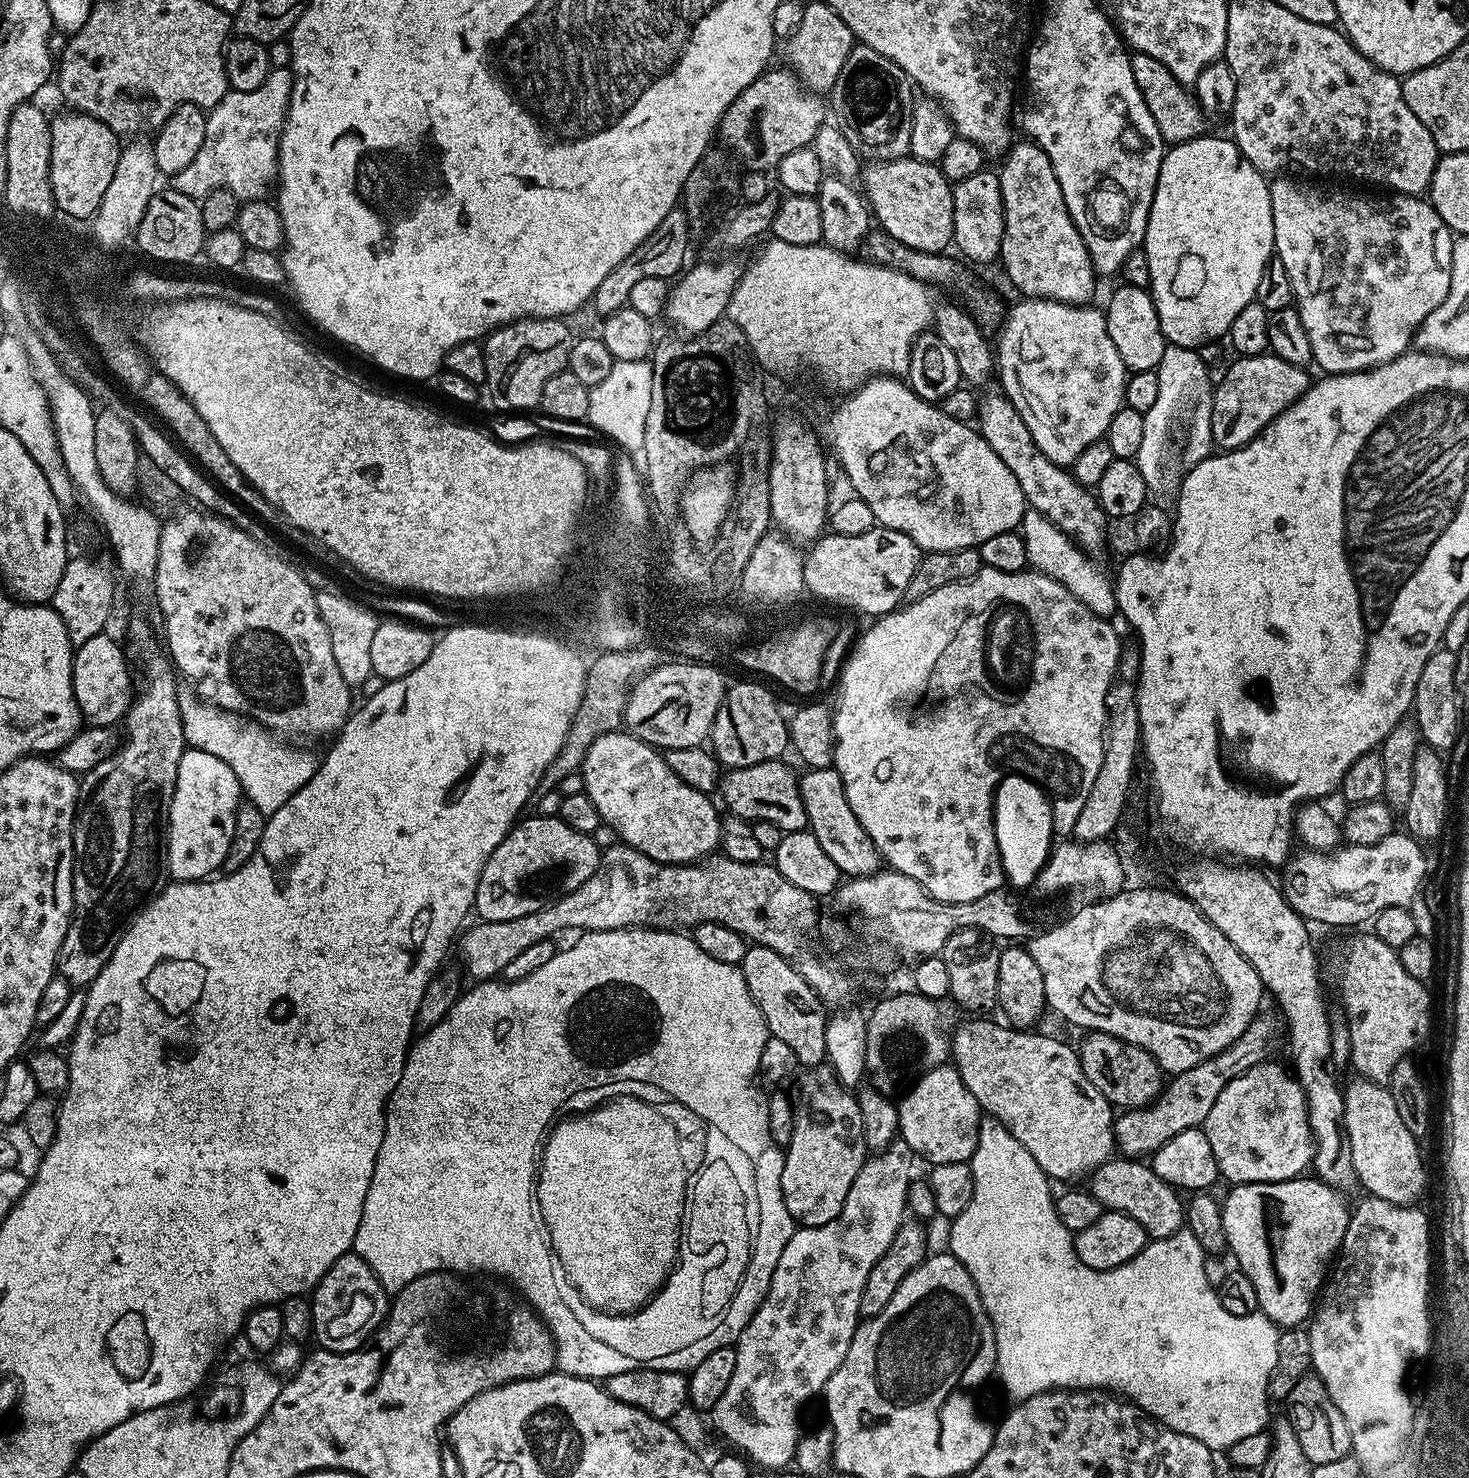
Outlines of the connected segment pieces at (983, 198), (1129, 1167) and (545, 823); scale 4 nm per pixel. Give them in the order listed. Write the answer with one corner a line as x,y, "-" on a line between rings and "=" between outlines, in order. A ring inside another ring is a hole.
981,170
965,180
952,184
954,202
954,230
952,244
968,260
976,264
988,264
1000,254
1002,234
1004,233
1004,207
1000,177
995,171
=
1113,1158
1092,1173
1090,1183
1090,1191
1101,1206
1109,1212
1121,1212
1134,1218
1153,1240
1170,1238
1179,1228
1185,1227
1186,1204
1183,1199
1180,1201
1181,1193
1162,1182
1152,1167
1139,1159
=
537,814
521,819
508,831
508,836
490,854
486,866
482,870
482,878
478,882
476,891
476,902
474,912
481,921
506,922
510,918
522,918
526,914
534,914
534,910
542,910
547,904
560,899
561,896
570,894
582,886
600,868
600,857
602,855
601,845
596,845
595,835
587,836
574,826
566,826
559,816
544,817

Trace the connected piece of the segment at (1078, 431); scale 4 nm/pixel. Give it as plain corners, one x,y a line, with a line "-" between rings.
1020,298
1017,301
1013,308
1011,305
1007,309
998,328
1000,337
994,340
994,364
998,369
998,380
1000,376
998,384
1010,398
1010,402
1016,407
1018,414
1022,414
1022,422
1026,422
1026,427
1030,429
1030,438
1034,438
1038,450
1042,450
1042,454
1046,454
1046,458
1050,458
1050,462
1061,466
1071,466
1078,458
1078,454
1082,454
1082,450
1086,450
1086,446
1090,446
1090,442
1105,439
1110,426
1110,418
1114,418
1114,414
1118,414
1118,410
1125,407
1124,387
1128,384
1130,373
1125,368
1114,342
1110,339
1110,334
1106,330
1106,318
1099,307
1096,309
1088,304
1063,304
1057,300
1037,300
1035,298

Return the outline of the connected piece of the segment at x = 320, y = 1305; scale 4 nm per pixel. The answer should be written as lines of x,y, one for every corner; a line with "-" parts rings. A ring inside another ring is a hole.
350,1251
316,1283
310,1296
312,1332
325,1352
355,1352
388,1317
389,1293
378,1282
370,1266
355,1251

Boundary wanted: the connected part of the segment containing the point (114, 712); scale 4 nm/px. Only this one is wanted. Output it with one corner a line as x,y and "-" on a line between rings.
103,632
88,638
73,653
72,689
81,717
93,727
111,727
123,721
134,698
133,677
123,647
108,635

